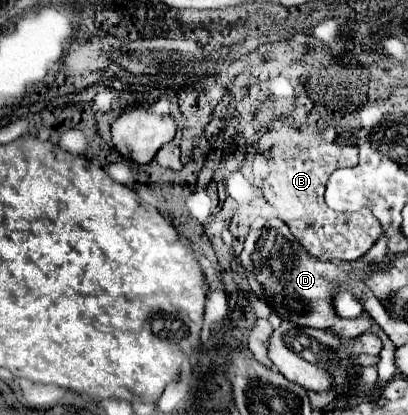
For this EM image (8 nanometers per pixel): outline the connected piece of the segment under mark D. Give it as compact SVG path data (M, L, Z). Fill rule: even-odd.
M271 219L265 227L251 229L251 233L245 239L241 263L249 275L251 289L259 295L259 299L269 303L269 307L281 319L305 327L333 329L339 337L357 337L369 331L375 325L375 321L367 315L361 315L357 319L337 317L333 309L333 297L341 291L347 291L359 301L365 293L369 293L369 287L365 285L365 265L389 265L387 237L383 235L373 245L373 249L369 249L369 253L365 253L365 257L359 257L357 261L333 263L309 257L305 249L301 249L301 243L293 237L289 227L279 219Z

